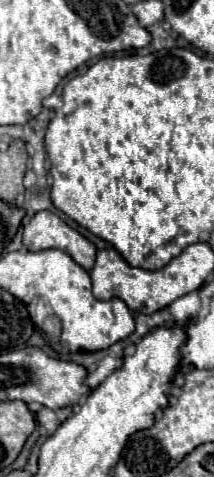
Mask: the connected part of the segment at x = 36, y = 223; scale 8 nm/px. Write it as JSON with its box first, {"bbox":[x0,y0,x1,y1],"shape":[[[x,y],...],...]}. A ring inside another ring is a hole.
{"bbox":[24,210,96,272],"shape":[[[48,210],[38,212],[24,226],[24,246],[30,252],[40,252],[48,248],[62,250],[86,272],[92,270],[96,260],[96,246]]]}

